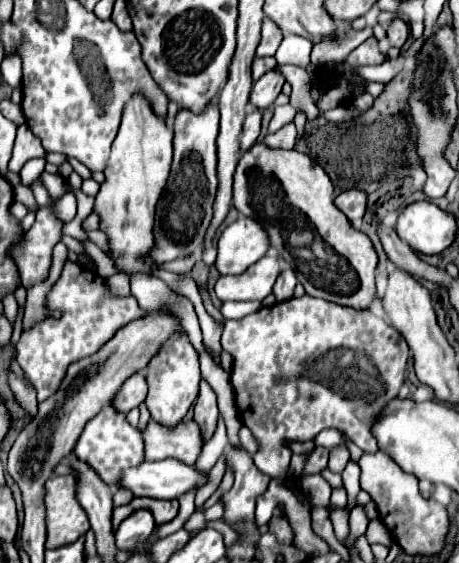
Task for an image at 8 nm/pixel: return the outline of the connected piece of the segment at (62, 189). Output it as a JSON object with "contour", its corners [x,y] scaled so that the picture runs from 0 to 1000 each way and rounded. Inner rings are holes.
{"contour":[[[94,306],[89,309],[89,320],[111,348],[111,355],[129,355],[142,341],[146,341],[146,320],[133,313],[133,309],[107,309],[107,306]]]}

